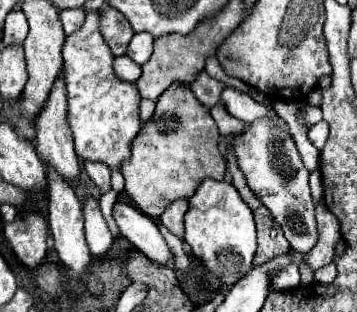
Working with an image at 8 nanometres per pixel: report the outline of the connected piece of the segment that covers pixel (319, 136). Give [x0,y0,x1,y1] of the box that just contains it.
[309,121,329,149]

